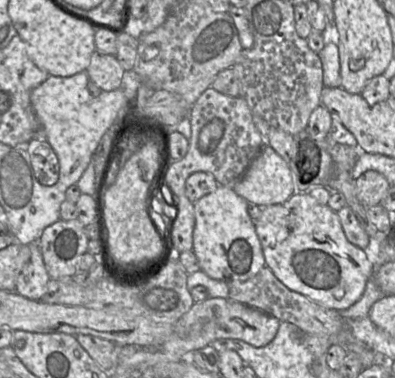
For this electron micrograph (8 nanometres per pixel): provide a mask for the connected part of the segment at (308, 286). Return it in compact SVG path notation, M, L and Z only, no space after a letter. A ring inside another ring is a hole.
M294 193L284 203L264 206L261 216L253 221L266 266L287 288L337 311L348 309L361 298L373 273L373 264L363 249L347 240L337 212L327 204L320 204L308 193Z

